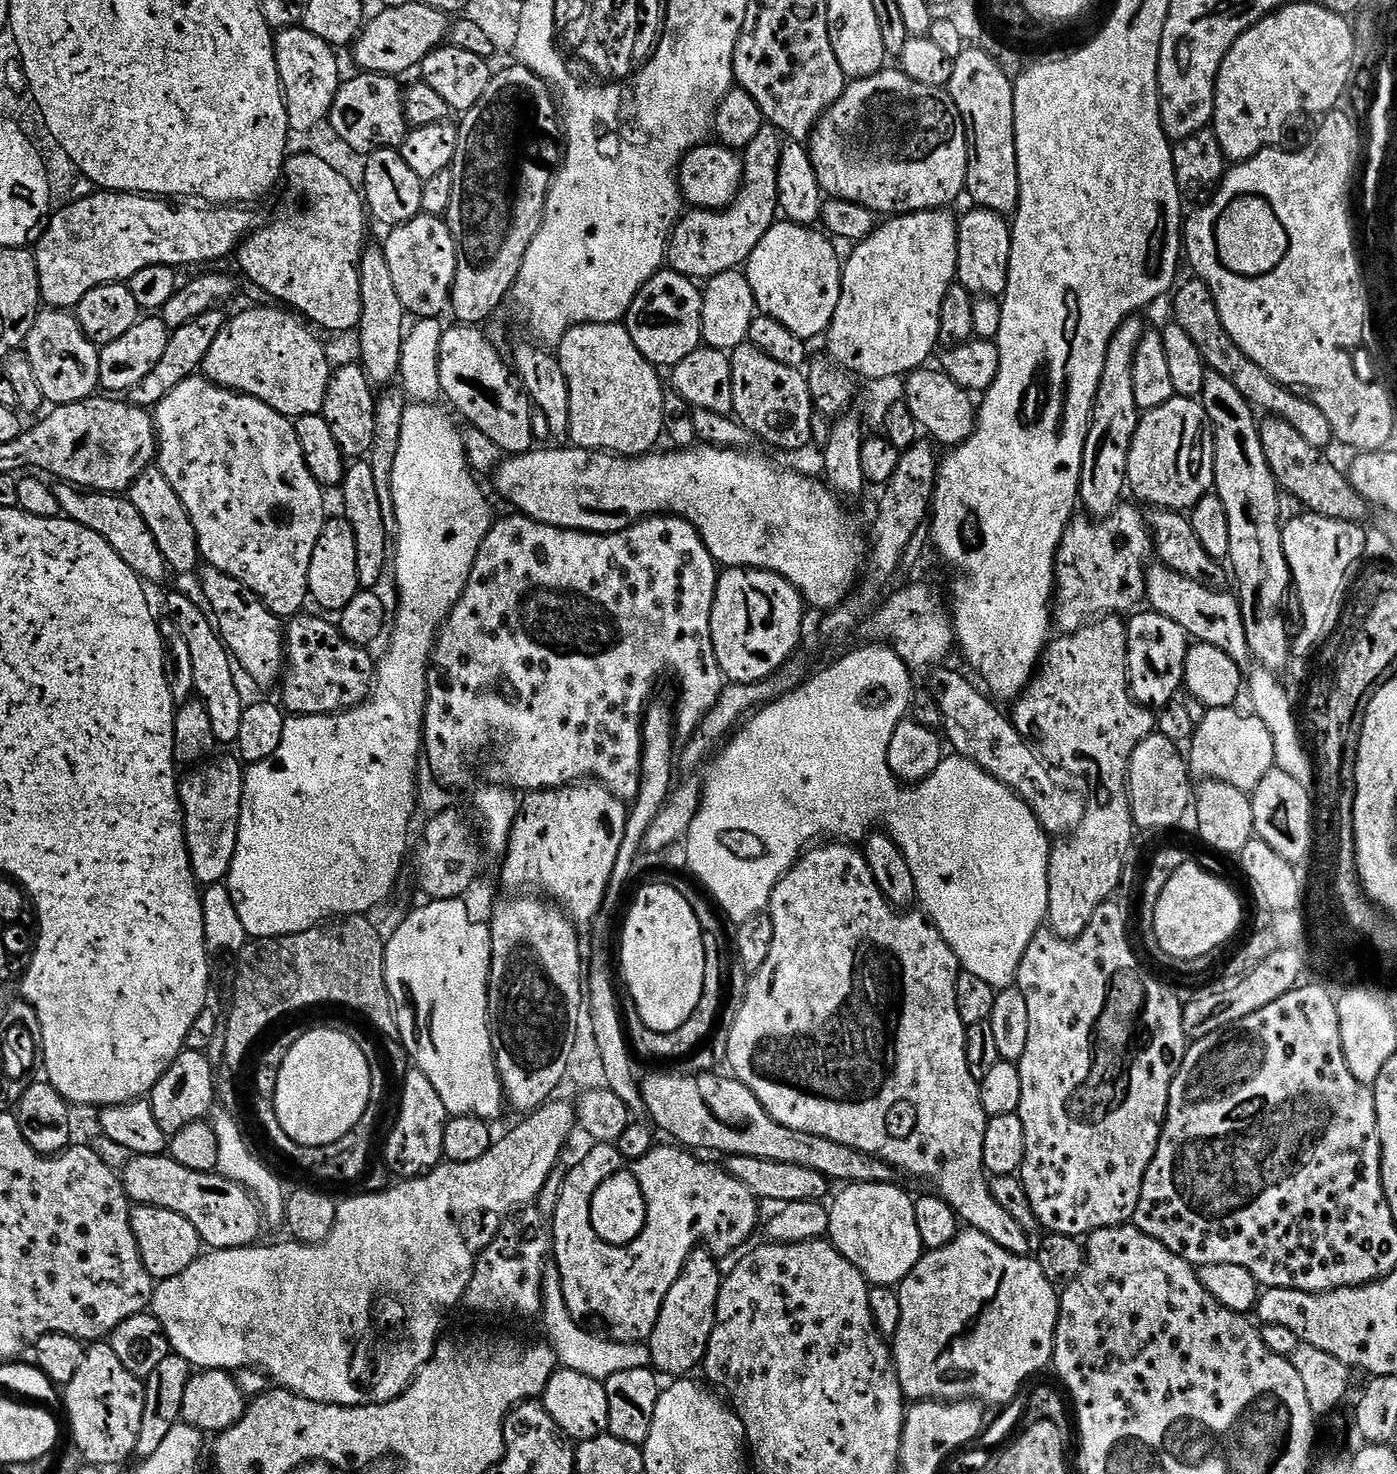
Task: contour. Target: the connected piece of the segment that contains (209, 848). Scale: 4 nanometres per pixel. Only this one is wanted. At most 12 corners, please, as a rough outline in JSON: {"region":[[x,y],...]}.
{"region":[[242,764],[179,781],[197,885],[219,884],[236,849]]}

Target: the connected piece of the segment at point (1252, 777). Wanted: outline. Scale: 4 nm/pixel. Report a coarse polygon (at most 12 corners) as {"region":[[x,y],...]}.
{"region":[[1240,706],[1209,708],[1190,764],[1248,794],[1273,771],[1266,722]]}

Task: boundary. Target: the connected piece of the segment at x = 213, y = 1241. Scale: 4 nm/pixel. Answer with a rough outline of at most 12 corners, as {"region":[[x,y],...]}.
{"region":[[168,1154],[122,1168],[133,1205],[182,1214],[209,1249],[259,1241],[238,1182]]}

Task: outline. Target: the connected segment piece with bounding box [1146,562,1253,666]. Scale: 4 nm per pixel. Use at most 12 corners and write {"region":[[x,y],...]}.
{"region":[[1156,562],[1151,611],[1238,665],[1253,659],[1231,591],[1188,580]]}

